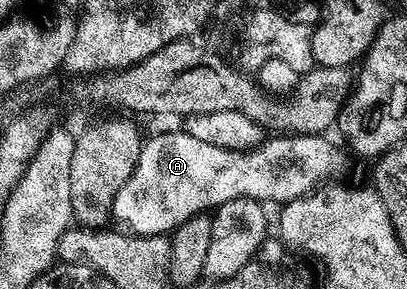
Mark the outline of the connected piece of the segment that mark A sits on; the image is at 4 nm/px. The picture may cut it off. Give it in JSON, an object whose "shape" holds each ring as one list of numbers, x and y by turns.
{"shape":[[184,131,146,136,129,178,123,187,119,187,119,195,115,195,112,216,116,220,118,217,126,225,122,226,134,234,165,235,189,217,216,210,218,205,231,199,246,197,262,203,284,203,307,197,333,179,328,177,335,176,345,165,344,155,327,138,325,135,273,135,253,149,231,151,223,147,211,147,211,143,202,143,200,139,195,139,195,135]]}

